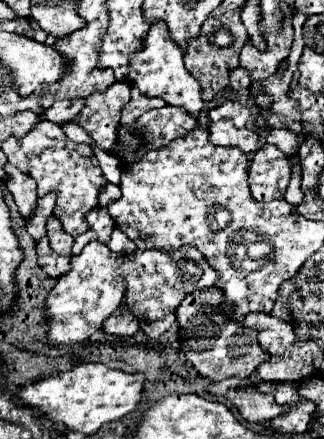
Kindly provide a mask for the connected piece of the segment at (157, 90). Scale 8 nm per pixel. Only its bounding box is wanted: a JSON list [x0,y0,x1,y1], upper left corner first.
[129,24,205,118]

